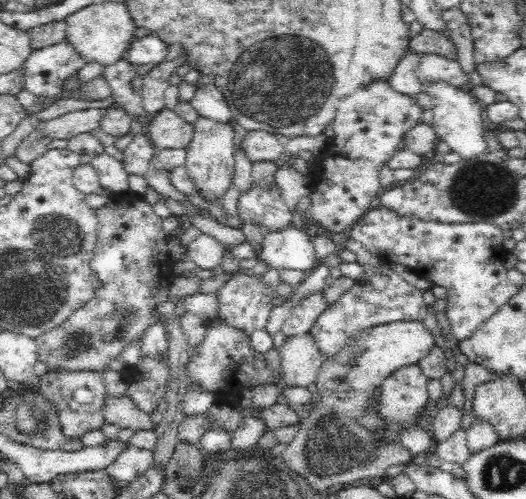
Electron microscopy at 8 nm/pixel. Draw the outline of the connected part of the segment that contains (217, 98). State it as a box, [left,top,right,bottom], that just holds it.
[189,83,236,122]

